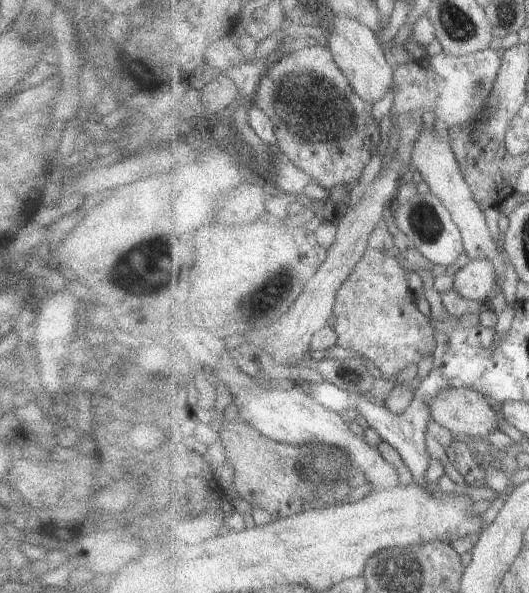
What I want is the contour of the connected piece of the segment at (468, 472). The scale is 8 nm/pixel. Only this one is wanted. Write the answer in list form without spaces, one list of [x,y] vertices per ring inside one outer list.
[[[455,438],[448,448],[452,465],[464,476],[468,485],[489,487],[487,485],[487,455],[475,450],[464,438]]]

